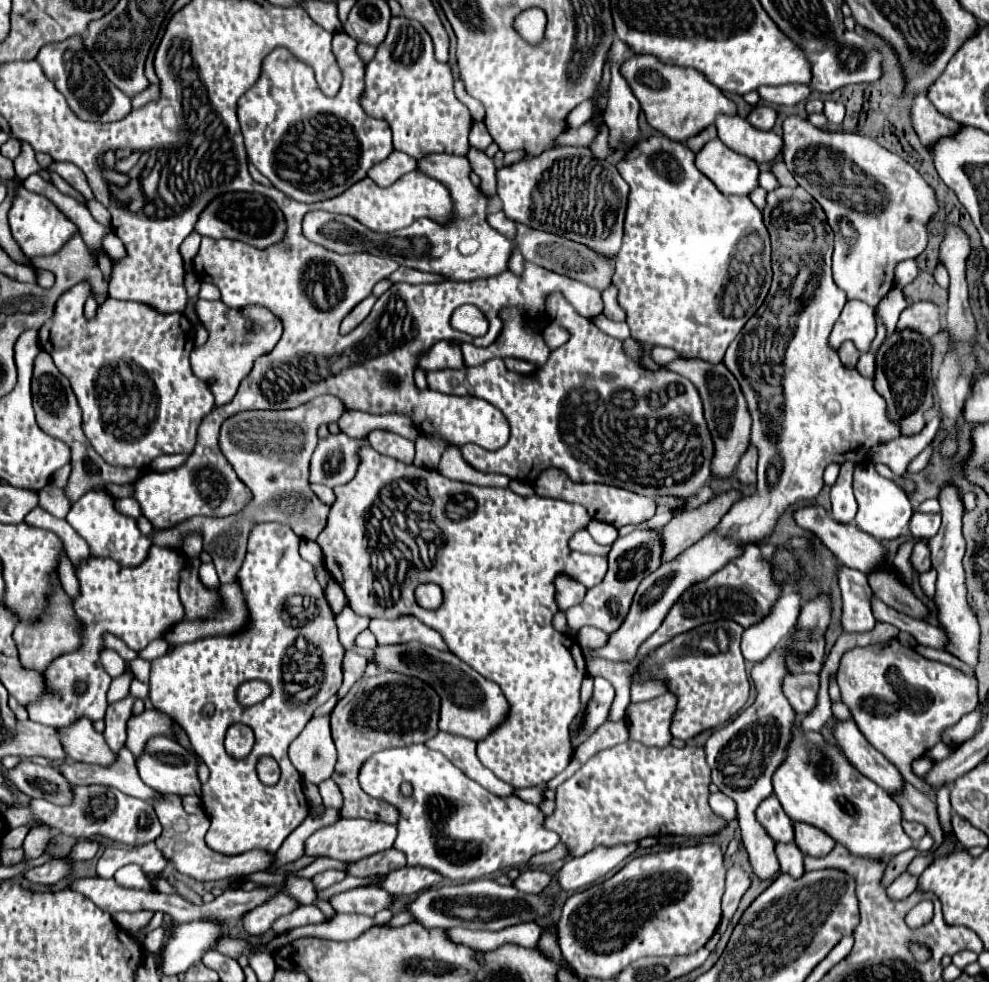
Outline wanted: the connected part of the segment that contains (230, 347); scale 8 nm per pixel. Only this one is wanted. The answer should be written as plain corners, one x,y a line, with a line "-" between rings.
197,301
199,321
209,329
209,339
203,347
197,347
191,353
193,373
203,381
213,381
209,387
213,391
217,407
228,403
236,395
243,377
251,371
251,365
257,357
267,355
283,335
283,325
263,305
245,305
241,309
227,307
223,301

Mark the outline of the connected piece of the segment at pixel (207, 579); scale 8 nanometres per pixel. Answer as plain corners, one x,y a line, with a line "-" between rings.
201,563
201,567
199,567
199,581
203,581
203,585
207,589
211,589
211,587
217,589
219,587
219,579
217,579
213,563

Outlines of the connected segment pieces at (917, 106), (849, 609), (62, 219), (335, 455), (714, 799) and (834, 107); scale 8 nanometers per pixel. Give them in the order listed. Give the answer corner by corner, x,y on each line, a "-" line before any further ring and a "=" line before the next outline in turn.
915,95
911,103
911,125
925,147
931,147
939,137
955,133
959,125
943,117
927,99
927,95
=
845,565
837,567
837,581
843,595
843,629
847,633
863,633
875,627
875,617
871,613
871,589
867,585
867,575
=
17,183
17,187
15,187
15,195
13,195
7,217
9,217
9,227
11,227
13,239
17,241
17,245
29,259
37,257
37,255
57,253
61,249
61,245
65,245
67,239
77,231
77,227
47,197
27,191
21,183
=
345,433
321,439
311,457
309,483
321,483
331,489
349,483
355,477
359,465
357,451
363,445
367,445
367,439
349,439
=
711,793
709,795
709,805
711,809
721,815
721,817
727,817
729,821
735,819
735,805
731,805
731,799
725,797
723,793
=
825,101
823,115
827,117
827,121
829,121
829,123
839,125
839,123
843,121
843,117
845,117
845,107
843,107
841,103
837,103
837,101

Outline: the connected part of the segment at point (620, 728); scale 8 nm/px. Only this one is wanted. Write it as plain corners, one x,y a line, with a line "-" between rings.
625,717
619,719
619,721
607,721
603,723
603,727
599,727
599,731
589,737
571,757
571,763
566,769
551,779
546,787
551,790
555,790
559,785
565,782
567,779
581,767
587,763
589,757
593,757
597,751
603,751
603,749
609,749
617,743
625,743
629,739
629,731
627,731
627,721

